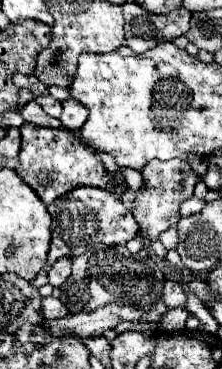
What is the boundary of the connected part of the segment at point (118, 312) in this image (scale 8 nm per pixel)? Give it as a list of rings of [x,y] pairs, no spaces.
[[[159,299],[158,304],[154,304],[154,308],[150,308],[148,312],[114,302],[110,306],[98,308],[96,312],[90,312],[90,314],[70,314],[70,316],[56,320],[56,322],[46,320],[46,326],[50,328],[50,332],[54,336],[64,334],[64,332],[76,332],[78,336],[86,338],[86,336],[100,336],[100,334],[104,334],[104,330],[116,328],[124,320],[160,322],[164,312],[166,312],[166,306],[164,306],[162,299]]]

